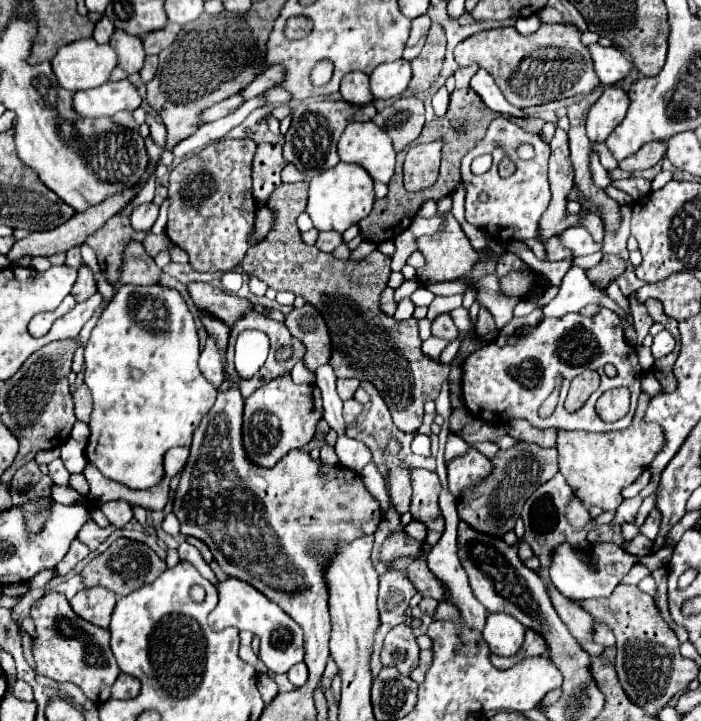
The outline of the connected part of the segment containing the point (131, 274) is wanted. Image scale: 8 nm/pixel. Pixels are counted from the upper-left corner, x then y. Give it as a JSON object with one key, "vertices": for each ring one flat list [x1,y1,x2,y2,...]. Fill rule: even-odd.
{"vertices":[[132,241,124,253,126,253,126,257,124,257,126,265,124,265,120,281,114,289,118,289,124,283,132,283,132,285,158,285,160,283,162,269,146,253,142,243]]}

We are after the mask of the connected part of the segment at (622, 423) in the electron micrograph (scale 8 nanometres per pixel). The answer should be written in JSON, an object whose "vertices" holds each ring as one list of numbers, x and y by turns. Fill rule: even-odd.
{"vertices":[[604,307,604,309,602,309,602,311,600,311,600,313,598,313,598,315,594,315,594,317,584,317,584,315,580,315,580,313,568,313,568,315,564,315,564,317,558,317,558,319,542,319,542,321,540,321,540,323,538,323,538,327,536,327,536,329,534,329,534,331,530,331,530,333,526,333,526,335,512,335,512,337,506,337,506,335,498,335,498,337,496,337,496,339,494,339,494,341,490,341,490,343,488,343,488,345,484,345,484,347,480,347,480,349,476,349,476,351,474,351,474,353,470,353,470,355,468,355,468,357,466,357,466,361,464,361,464,363,462,363,462,399,464,399,464,405,466,405,466,409,468,409,468,411,470,411,470,415,474,415,474,417,478,417,478,419,484,419,484,421,488,421,488,423,496,423,496,425,498,425,498,423,502,423,502,425,508,425,508,421,512,421,512,419,528,419,528,421,530,421,530,423,532,423,532,425,536,425,536,427,556,427,556,429,584,429,584,431,620,431,620,429,626,429,626,427,630,427,630,423,632,423,632,417,634,417,634,413,636,413,636,403,638,403,638,395,640,395,640,393,642,393,642,389,640,389,640,377,642,377,642,369,640,369,640,365,638,365,638,356,637,356,637,352,636,352,636,349,635,349,635,347,634,347,634,346,633,346,633,345,632,345,632,344,630,344,630,343,628,343,628,341,627,341,627,340,626,340,626,339,625,339,625,337,624,337,624,333,622,333,622,327,620,327,620,317,618,317,618,315,616,315,616,313,614,313,614,311,610,311,610,309,606,309,606,307],[606,363,612,363,612,365,616,365,616,369,618,369,618,375,616,375,616,377,614,377,614,379,610,379,610,377,606,377,606,375,604,375,604,365,606,365],[586,369,592,369,592,371,598,371,598,375,602,375,602,381,600,381,600,387,598,387,598,389,596,389,596,391,594,391,594,393,592,393,592,395,590,395,590,399,588,399,588,401,586,401,586,403,584,403,584,405,582,405,582,407,580,407,580,409,582,409,582,411,580,411,580,409,578,409,578,411,574,411,574,413,570,413,570,411,566,411,566,407,564,407,564,401,566,401,566,395,568,395,568,389,570,389,570,383,572,383,572,379,574,379,574,377,576,377,576,375,580,375,580,373,582,373,582,371,586,371],[558,375,560,375,560,377,562,377,562,383,560,383,560,387,558,387,558,385,556,385,556,377,558,377],[556,387,558,387,558,393,560,393,560,395,558,395,558,405,556,405,556,409,554,409,554,413,552,413,552,415,550,415,550,417,540,417,540,415,538,415,538,409,540,409,540,405,542,405,542,403,544,403,544,401,546,401,546,397,550,397,550,393,552,393,552,391,554,391,554,389,556,389],[612,387,628,387,628,389,630,389,630,393,632,393,632,407,630,407,630,411,628,411,628,415,626,415,626,417,624,417,624,419,620,419,620,421,616,421,616,423,604,423,604,421,602,421,602,419,600,419,600,417,598,417,598,415,596,415,596,411,594,411,594,405,596,405,596,399,598,399,598,397,600,397,600,395,602,395,602,393,604,393,604,391,608,391,608,389,612,389],[580,415,582,415,582,417,584,417,584,419,586,419,586,425,580,425]]}

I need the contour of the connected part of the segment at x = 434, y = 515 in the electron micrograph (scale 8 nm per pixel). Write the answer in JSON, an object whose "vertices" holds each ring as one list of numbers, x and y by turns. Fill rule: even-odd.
{"vertices":[[410,469,412,475,412,505,410,513,414,519,422,521,428,527,426,543,436,545,444,531,444,519,438,507,440,481,434,471,428,469]]}

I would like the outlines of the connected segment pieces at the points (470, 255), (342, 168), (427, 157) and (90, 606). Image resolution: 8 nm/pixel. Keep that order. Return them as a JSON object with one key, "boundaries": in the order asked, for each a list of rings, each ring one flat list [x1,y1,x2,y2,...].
{"boundaries":[[[448,215,448,221,446,221,446,227,444,231,436,233,436,235,424,235,418,239,418,249,420,253,426,257,426,265,422,269,418,269,418,281,420,285,432,285,432,283,442,283,442,281,456,281,456,279,466,279,468,273,472,271,472,267,484,257,484,255,501,254,505,251,506,245,502,245,502,241,492,241,486,249,482,251,476,251,470,241,466,239,460,223]],[[340,161,336,167,316,175,310,181,310,199,306,213,310,215,318,231,344,233,350,225,356,225,360,219,364,219,372,211,372,205,374,205,374,181,360,165]],[[442,141,418,145,406,153,404,161,404,187,408,191,422,191,438,179,442,155]],[[106,587,80,589,70,599,70,605,76,615,106,629,110,625,110,615,116,605,116,595,110,593,110,589,106,589]]]}

